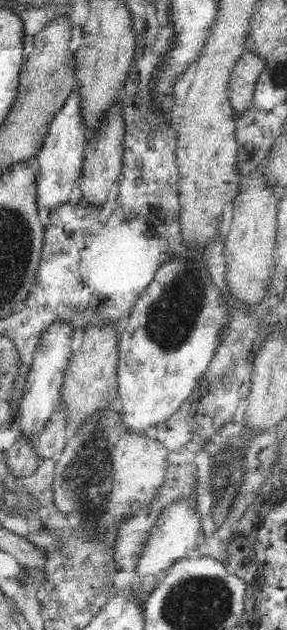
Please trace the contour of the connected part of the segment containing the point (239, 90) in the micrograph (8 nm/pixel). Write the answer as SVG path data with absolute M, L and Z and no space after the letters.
M244 50L230 75L228 92L230 107L236 115L247 112L253 107L256 80L266 66L267 60L257 54Z

